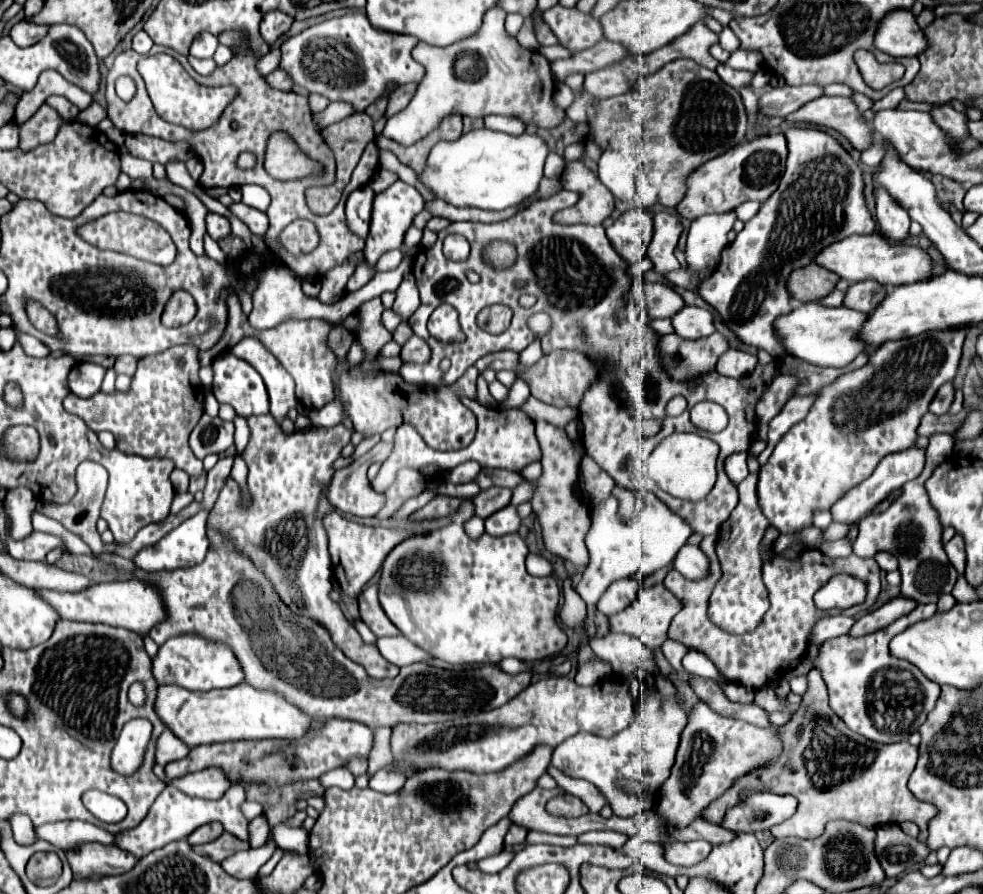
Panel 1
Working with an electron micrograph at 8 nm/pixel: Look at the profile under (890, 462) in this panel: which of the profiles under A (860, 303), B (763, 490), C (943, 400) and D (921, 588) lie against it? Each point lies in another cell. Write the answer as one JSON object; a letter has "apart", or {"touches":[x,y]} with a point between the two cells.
{"A":"apart","B":{"touches":[870,474]},"C":"apart","D":{"touches":[908,481]}}

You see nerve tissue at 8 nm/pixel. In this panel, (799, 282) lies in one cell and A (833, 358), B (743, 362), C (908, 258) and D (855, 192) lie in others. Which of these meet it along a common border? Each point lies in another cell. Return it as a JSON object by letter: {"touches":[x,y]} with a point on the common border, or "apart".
{"A":{"touches":[806,301]},"B":"apart","C":{"touches":[827,269]},"D":{"touches":[788,276]}}

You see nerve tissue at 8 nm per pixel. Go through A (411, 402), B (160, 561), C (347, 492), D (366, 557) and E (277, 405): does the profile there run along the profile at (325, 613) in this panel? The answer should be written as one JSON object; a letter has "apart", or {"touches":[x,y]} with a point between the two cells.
{"A":{"touches":[326,427]},"B":{"touches":[205,522]},"C":{"touches":[325,492]},"D":{"touches":[327,540]},"E":{"touches":[273,418]}}

